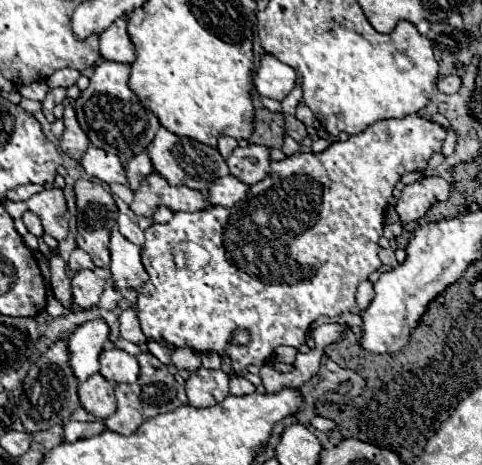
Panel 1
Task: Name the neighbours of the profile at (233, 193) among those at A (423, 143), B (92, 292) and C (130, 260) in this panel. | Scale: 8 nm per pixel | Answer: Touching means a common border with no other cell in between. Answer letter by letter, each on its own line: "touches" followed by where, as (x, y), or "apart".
A: touches (232, 205)
B: apart
C: apart

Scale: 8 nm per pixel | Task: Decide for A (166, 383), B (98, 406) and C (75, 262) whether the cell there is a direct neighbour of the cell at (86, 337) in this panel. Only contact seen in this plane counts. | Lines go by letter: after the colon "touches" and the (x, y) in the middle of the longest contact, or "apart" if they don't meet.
A: apart
B: touches (89, 376)
C: apart

